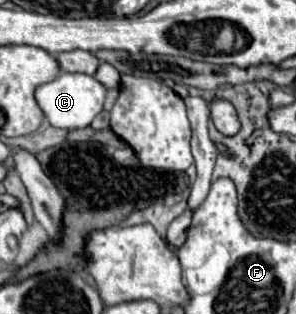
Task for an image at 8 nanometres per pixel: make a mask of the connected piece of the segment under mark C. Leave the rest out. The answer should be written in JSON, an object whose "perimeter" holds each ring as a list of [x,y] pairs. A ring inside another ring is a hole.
{"perimeter":[[[62,71],[54,81],[44,83],[36,89],[36,103],[42,109],[46,121],[58,129],[84,129],[104,107],[106,89],[90,75],[84,73],[66,73]]]}

